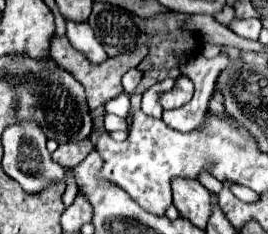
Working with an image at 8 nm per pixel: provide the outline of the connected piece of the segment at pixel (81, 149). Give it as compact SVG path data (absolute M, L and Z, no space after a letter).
M89 138L72 141L72 143L60 143L58 149L52 153L52 159L56 163L60 163L62 167L72 167L72 165L82 163L92 149L94 149L94 145L90 143Z

